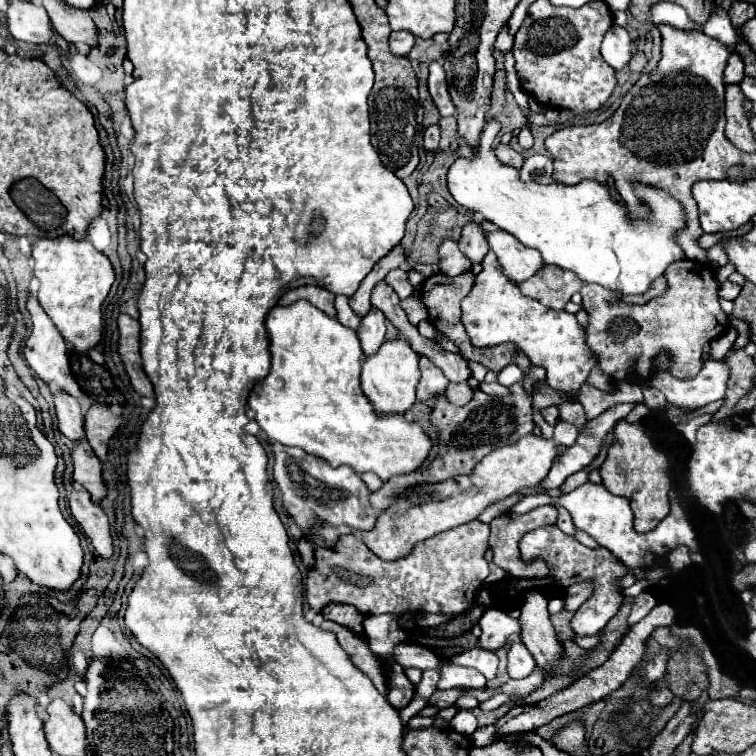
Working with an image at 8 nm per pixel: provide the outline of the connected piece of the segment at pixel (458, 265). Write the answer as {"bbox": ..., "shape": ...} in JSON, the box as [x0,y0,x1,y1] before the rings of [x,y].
{"bbox":[439,240,471,274],"shape":[[[443,240],[439,246],[439,270],[443,274],[463,274],[471,268],[471,260],[459,250],[457,240]]]}

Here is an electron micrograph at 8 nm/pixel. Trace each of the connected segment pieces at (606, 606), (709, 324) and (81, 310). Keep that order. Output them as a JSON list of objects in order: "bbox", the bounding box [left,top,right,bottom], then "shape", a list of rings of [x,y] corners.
[{"bbox":[519,524,629,638],"shape":[[[553,524],[553,526],[541,526],[537,530],[527,532],[519,542],[519,550],[521,550],[523,562],[535,562],[535,560],[547,562],[551,568],[549,576],[561,588],[567,588],[579,582],[589,582],[589,580],[593,582],[593,594],[579,606],[579,610],[573,614],[569,622],[575,636],[583,638],[583,636],[597,634],[619,612],[621,604],[625,602],[625,596],[619,590],[619,580],[629,572],[629,568],[603,546],[587,548],[581,542],[577,542],[573,536],[561,532],[557,524]]]},{"bbox":[519,258,729,382],"shape":[[[685,258],[675,262],[675,266],[669,266],[665,276],[669,282],[667,292],[649,300],[645,306],[625,304],[619,300],[619,294],[611,294],[609,290],[603,290],[603,286],[587,284],[577,278],[577,274],[559,270],[559,266],[545,266],[543,274],[521,282],[519,290],[549,308],[563,308],[571,300],[571,294],[579,292],[585,310],[589,310],[587,346],[595,352],[601,370],[613,382],[651,380],[651,370],[655,370],[657,356],[663,350],[671,360],[669,374],[675,378],[693,378],[703,362],[703,348],[729,328],[729,318],[719,306],[719,282],[715,280],[711,266]]]},{"bbox":[33,236,115,354],"shape":[[[61,236],[59,240],[39,238],[33,244],[35,278],[39,280],[39,304],[59,330],[59,334],[73,344],[75,352],[89,354],[103,340],[103,312],[101,306],[115,282],[115,272],[107,256],[97,252],[89,240],[73,240]]]}]

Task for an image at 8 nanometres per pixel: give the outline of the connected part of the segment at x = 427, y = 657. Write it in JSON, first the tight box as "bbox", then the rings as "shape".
{"bbox":[393,644,439,668],"shape":[[[397,644],[393,650],[393,660],[403,668],[435,668],[439,664],[433,650],[423,648],[419,644]]]}

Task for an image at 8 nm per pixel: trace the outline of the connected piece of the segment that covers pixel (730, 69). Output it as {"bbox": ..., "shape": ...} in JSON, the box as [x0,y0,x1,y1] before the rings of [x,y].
{"bbox":[723,50,745,84],"shape":[[[731,50],[731,60],[727,62],[723,80],[725,80],[725,84],[731,84],[731,82],[739,84],[743,78],[745,78],[745,72],[743,72],[743,60],[741,60],[739,54],[735,54],[735,52]]]}

